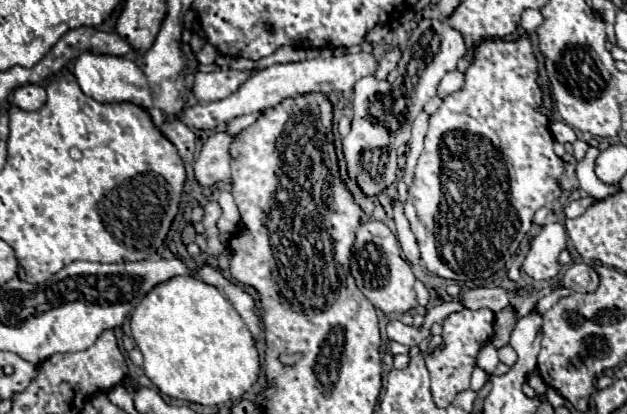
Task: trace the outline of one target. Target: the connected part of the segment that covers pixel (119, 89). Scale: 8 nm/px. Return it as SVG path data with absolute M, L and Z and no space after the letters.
M84 52L76 58L74 64L74 76L86 96L92 96L94 100L102 104L118 104L118 102L130 102L144 110L152 108L152 96L150 86L144 76L144 72L128 58L122 56L96 56L90 52Z

